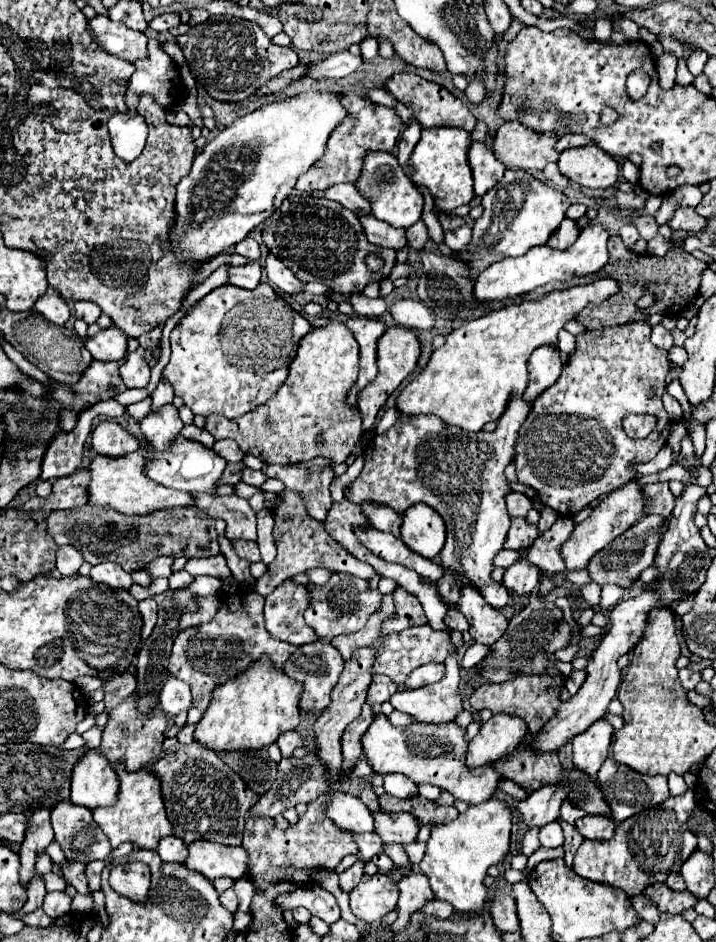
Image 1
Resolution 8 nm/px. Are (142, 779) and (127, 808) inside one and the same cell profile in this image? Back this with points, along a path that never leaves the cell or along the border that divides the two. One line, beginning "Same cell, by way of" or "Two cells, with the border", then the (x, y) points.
Same cell, by way of (132, 793)

